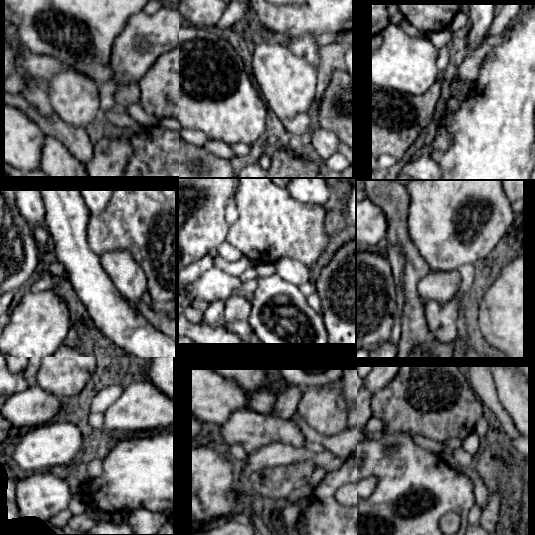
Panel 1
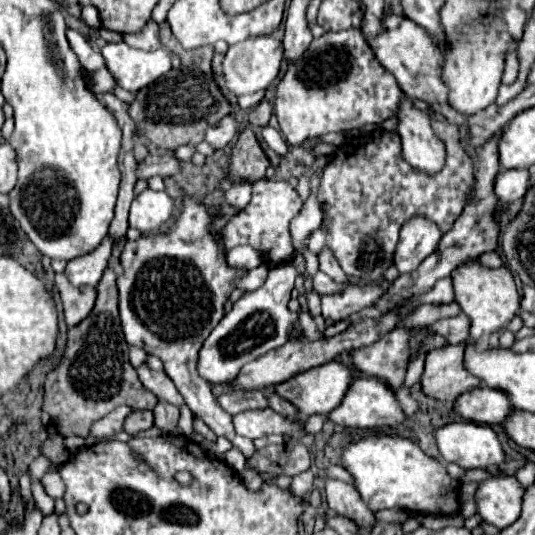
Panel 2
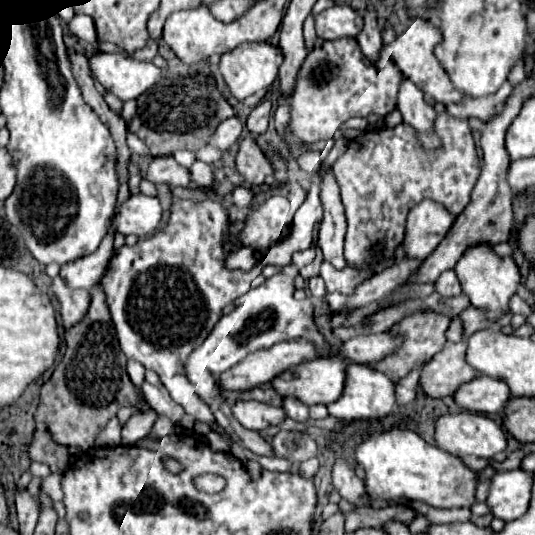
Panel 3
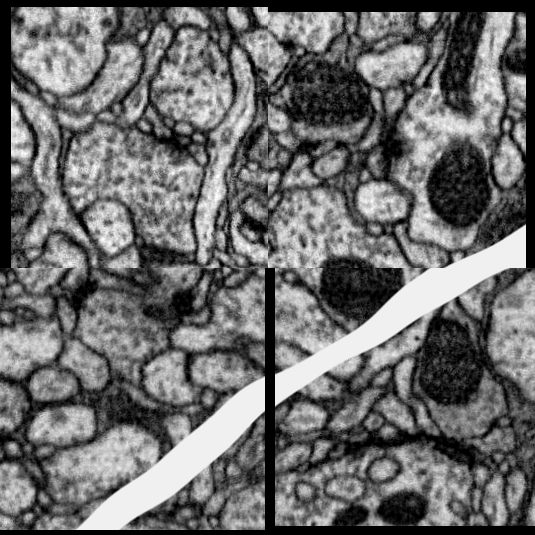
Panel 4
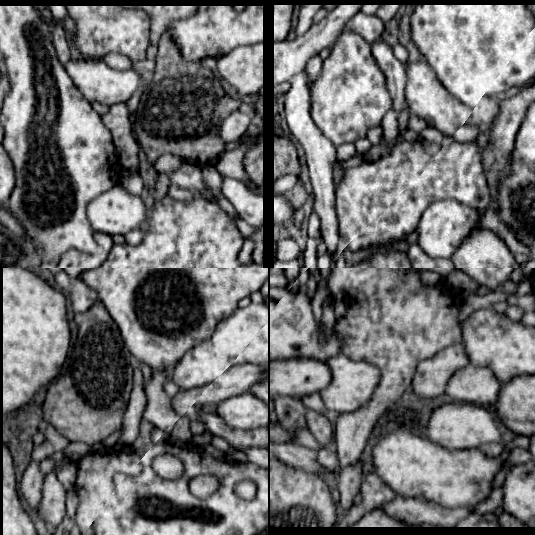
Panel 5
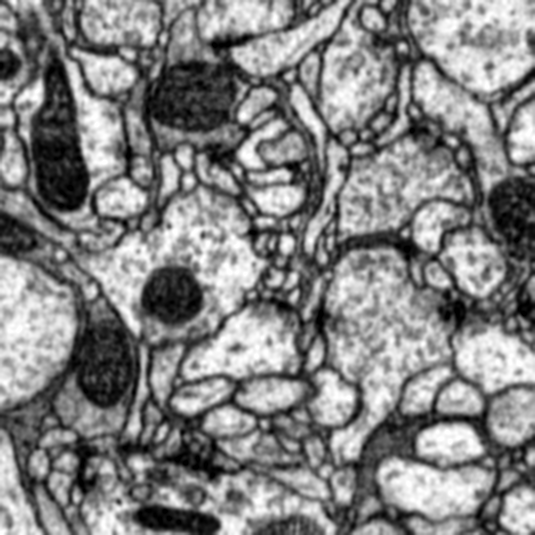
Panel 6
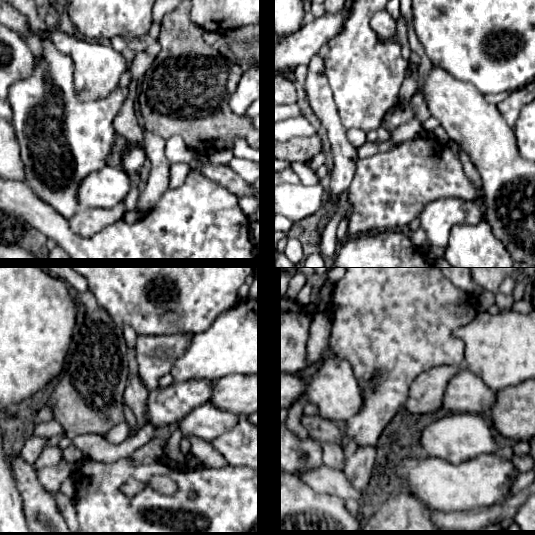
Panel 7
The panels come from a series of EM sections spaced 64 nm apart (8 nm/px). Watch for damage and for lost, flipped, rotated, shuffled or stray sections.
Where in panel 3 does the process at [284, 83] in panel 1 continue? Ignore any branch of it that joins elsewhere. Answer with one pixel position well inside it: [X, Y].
[253, 66]

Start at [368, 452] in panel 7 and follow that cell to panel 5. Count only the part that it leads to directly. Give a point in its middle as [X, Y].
[349, 477]

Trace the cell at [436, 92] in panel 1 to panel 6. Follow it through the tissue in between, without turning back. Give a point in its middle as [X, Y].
[196, 100]

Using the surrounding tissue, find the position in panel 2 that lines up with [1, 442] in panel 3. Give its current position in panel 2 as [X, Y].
[6, 434]

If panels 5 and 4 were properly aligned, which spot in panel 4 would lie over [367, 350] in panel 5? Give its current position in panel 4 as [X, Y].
[160, 344]

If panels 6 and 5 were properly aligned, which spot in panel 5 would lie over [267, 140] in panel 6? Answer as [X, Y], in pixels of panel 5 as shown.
[256, 152]

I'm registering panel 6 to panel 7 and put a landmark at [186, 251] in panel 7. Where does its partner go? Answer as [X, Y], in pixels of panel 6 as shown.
[195, 261]

